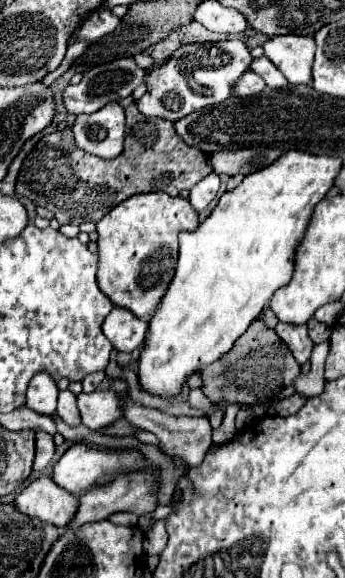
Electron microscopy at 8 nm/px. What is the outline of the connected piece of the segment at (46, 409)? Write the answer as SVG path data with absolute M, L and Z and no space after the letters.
M41 373L39 377L33 377L27 389L27 407L41 415L53 415L57 405L57 385L47 377L47 373Z

